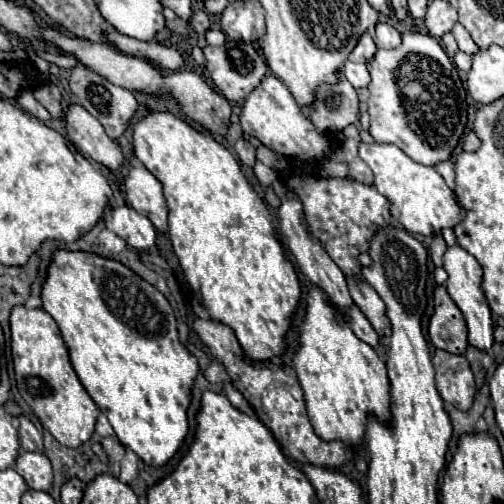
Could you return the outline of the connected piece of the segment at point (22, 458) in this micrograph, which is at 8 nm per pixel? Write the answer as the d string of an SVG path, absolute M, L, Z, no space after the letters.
M22 452L16 460L16 472L26 480L28 488L44 492L52 488L52 466L40 452Z

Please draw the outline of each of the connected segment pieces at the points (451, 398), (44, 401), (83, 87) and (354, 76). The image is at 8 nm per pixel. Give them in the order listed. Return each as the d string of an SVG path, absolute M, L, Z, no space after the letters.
M436 350L432 364L436 368L436 388L440 396L456 408L468 410L474 402L476 384L466 356Z
M16 306L10 316L12 328L12 360L16 382L22 398L38 414L42 426L64 446L78 448L94 434L94 424L98 418L98 408L88 396L86 388L80 384L72 364L68 348L54 318L42 308L30 310L26 306Z
M82 66L72 68L72 76L70 76L68 84L70 84L70 90L78 96L78 102L104 126L104 130L110 138L120 138L126 132L128 120L138 108L138 102L136 102L136 98L132 96L130 90L114 86L106 78L98 76L96 72L92 72L88 68L82 68Z
M346 60L346 64L342 66L342 74L354 88L366 88L370 84L370 72L366 64L356 64L356 62Z

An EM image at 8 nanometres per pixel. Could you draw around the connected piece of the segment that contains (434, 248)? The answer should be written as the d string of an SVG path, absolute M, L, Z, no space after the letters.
M436 234L432 238L432 244L430 244L430 256L432 256L432 262L436 266L442 266L442 254L444 254L444 250L446 250L446 242L444 242L444 238L440 234Z

